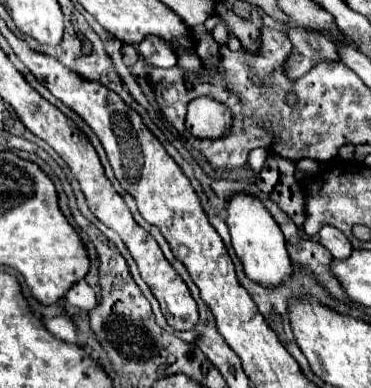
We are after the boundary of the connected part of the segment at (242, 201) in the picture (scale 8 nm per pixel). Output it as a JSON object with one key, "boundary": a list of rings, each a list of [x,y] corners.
{"boundary":[[[235,195],[227,205],[227,225],[229,225],[233,249],[241,259],[245,273],[251,281],[259,283],[265,289],[275,289],[291,277],[293,263],[287,255],[283,233],[259,199],[251,195]]]}

